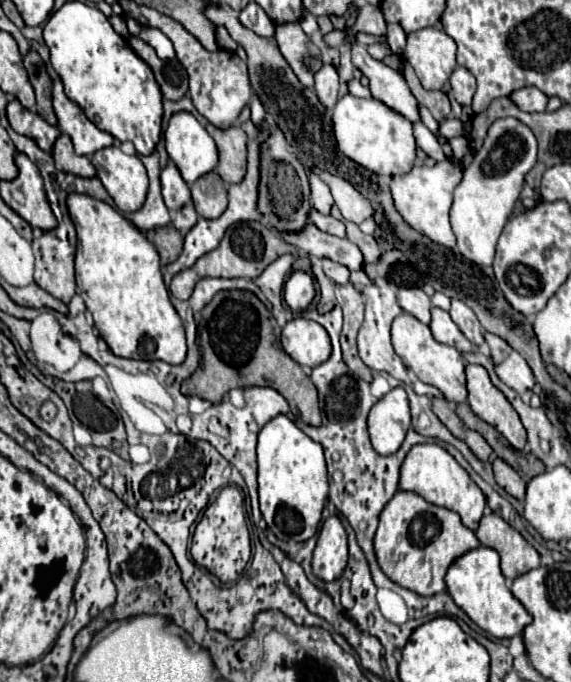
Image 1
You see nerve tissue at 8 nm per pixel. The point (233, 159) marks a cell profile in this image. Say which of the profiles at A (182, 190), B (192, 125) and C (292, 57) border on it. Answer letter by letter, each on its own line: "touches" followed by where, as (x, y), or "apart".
A: apart
B: touches (214, 144)
C: apart

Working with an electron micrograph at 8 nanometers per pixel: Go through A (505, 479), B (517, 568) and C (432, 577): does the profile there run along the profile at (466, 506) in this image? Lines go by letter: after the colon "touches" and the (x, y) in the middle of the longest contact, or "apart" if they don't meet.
A: apart
B: touches (480, 521)
C: touches (440, 506)

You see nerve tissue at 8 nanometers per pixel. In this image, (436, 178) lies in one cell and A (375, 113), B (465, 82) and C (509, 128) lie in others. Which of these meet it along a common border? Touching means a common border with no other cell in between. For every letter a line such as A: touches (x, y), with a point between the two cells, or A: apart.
A: touches (403, 173)
B: apart
C: touches (451, 206)

